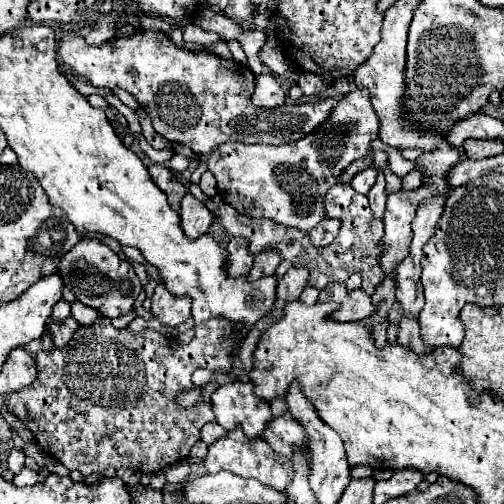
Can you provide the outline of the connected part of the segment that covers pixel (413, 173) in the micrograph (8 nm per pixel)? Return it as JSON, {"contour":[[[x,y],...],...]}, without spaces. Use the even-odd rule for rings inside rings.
{"contour":[[[416,168],[410,170],[406,176],[402,176],[402,188],[404,190],[416,190],[416,188],[420,188],[420,184],[422,184],[422,174]]]}

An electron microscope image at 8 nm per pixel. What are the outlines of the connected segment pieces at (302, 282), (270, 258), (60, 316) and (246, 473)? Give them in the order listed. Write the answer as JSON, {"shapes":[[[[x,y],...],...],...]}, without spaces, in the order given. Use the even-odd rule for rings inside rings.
{"shapes":[[[[304,266],[290,268],[290,272],[282,276],[282,280],[278,282],[278,298],[276,298],[276,308],[274,308],[276,318],[282,316],[282,308],[284,308],[288,302],[294,302],[294,300],[300,298],[302,290],[306,288],[308,276],[310,276],[310,272],[308,272],[308,268],[304,268]]],[[[264,250],[264,252],[256,254],[254,266],[248,274],[248,280],[258,280],[262,276],[270,276],[278,268],[280,260],[282,260],[282,256],[276,250]]],[[[58,300],[56,306],[52,308],[52,318],[54,318],[56,322],[62,322],[62,320],[66,320],[68,316],[70,316],[70,304],[68,304],[66,300]]],[[[240,428],[228,432],[224,438],[218,438],[214,444],[208,446],[208,456],[204,460],[204,468],[210,474],[216,474],[220,470],[228,470],[228,472],[242,476],[242,478],[256,478],[262,484],[276,488],[278,492],[284,492],[288,488],[288,484],[292,482],[292,476],[294,476],[292,462],[288,462],[288,458],[272,452],[268,442],[262,438],[258,438],[258,440],[246,438]]]]}

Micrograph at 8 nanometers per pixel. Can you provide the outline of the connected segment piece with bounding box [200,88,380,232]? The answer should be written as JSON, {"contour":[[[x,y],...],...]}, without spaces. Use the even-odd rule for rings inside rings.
{"contour":[[[356,88],[340,98],[330,118],[306,138],[292,144],[242,144],[224,142],[210,154],[200,156],[216,176],[218,192],[240,214],[270,218],[282,226],[310,232],[324,220],[324,194],[354,160],[368,154],[372,140],[380,134],[378,116],[370,102],[368,88]]]}

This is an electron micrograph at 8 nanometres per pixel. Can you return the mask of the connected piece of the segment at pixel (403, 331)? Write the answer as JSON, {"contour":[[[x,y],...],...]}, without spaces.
{"contour":[[[404,316],[400,320],[400,324],[398,324],[398,342],[404,348],[408,348],[408,350],[412,350],[416,354],[428,354],[428,352],[432,352],[432,348],[428,348],[428,344],[424,344],[424,340],[422,340],[418,320],[412,320],[412,316],[410,318]]]}

